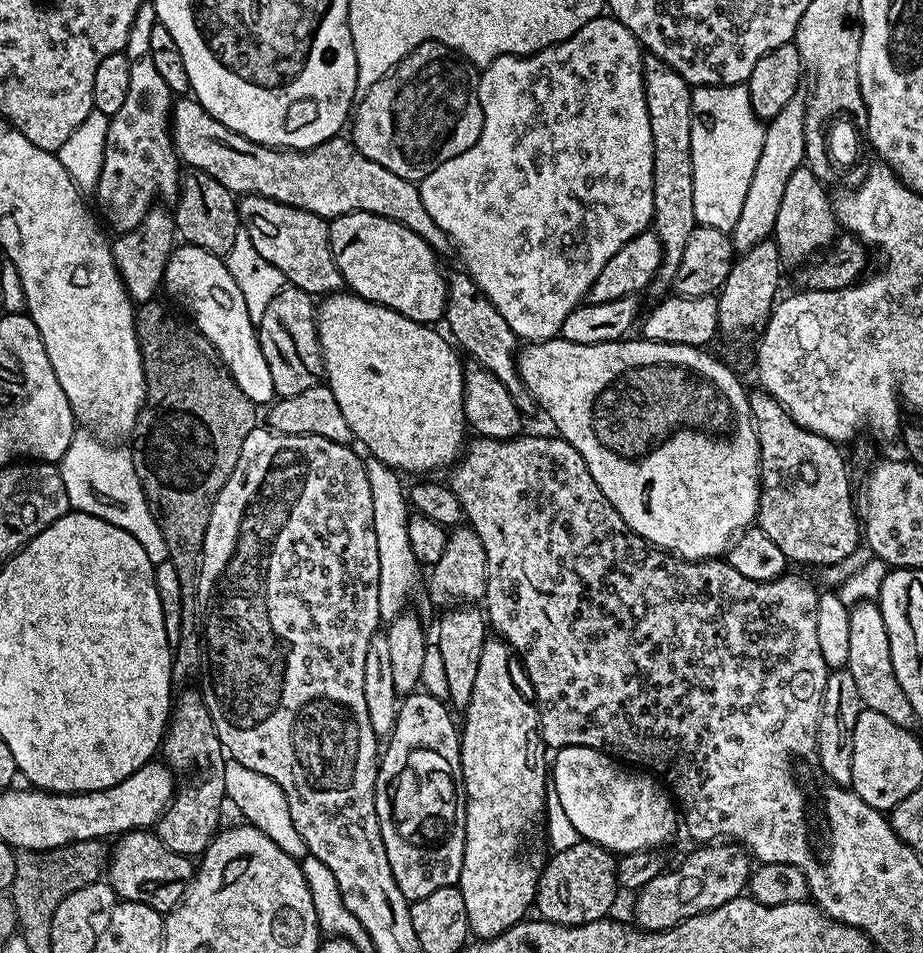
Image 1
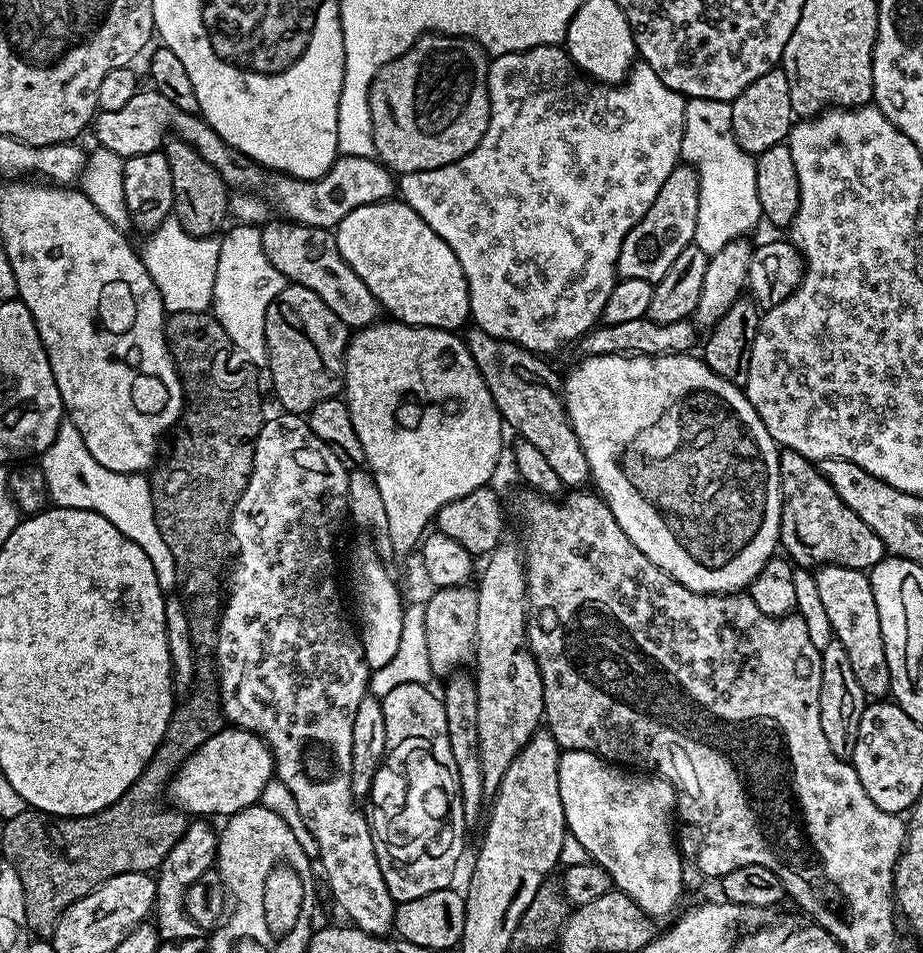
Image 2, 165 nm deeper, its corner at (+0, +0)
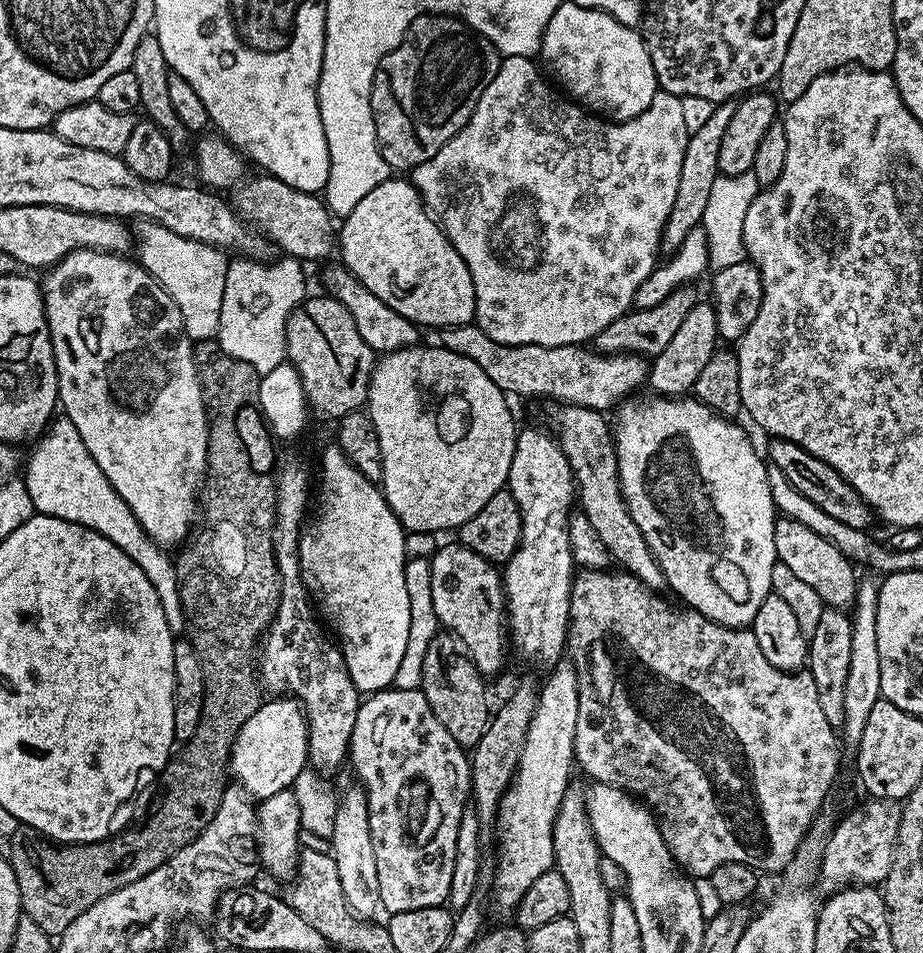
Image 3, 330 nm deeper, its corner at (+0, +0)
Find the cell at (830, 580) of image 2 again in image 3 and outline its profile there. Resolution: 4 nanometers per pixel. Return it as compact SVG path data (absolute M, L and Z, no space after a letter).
M787 518L777 519L774 526L774 550L779 563L790 566L794 575L802 582L806 582L812 589L818 590L825 605L830 608L851 609L856 602L856 585L858 583L857 565L838 550L822 534L814 534L810 526L802 526L802 522Z

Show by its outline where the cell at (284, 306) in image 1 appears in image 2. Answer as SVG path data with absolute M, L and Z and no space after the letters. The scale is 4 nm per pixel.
M285 283L284 289L270 302L266 310L264 337L268 347L266 371L272 375L272 388L276 391L276 400L283 411L288 414L306 414L318 402L339 397L344 391L344 355L348 349L350 329L344 325L342 318L314 294L314 290L306 290L301 284Z

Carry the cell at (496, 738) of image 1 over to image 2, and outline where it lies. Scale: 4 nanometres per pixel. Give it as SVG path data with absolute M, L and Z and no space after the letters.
M501 542L486 557L488 565L480 576L476 588L478 594L478 634L474 653L474 679L478 694L478 742L480 743L480 761L482 762L482 782L485 797L495 796L502 776L510 770L510 762L530 742L530 738L541 727L544 718L544 691L542 674L536 665L536 659L528 649L528 587L524 577L524 561L519 547Z

